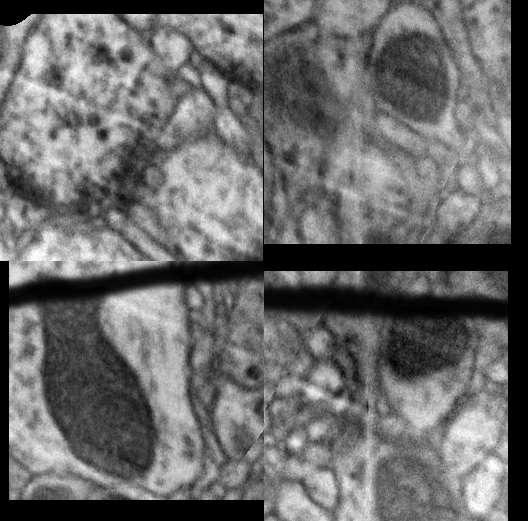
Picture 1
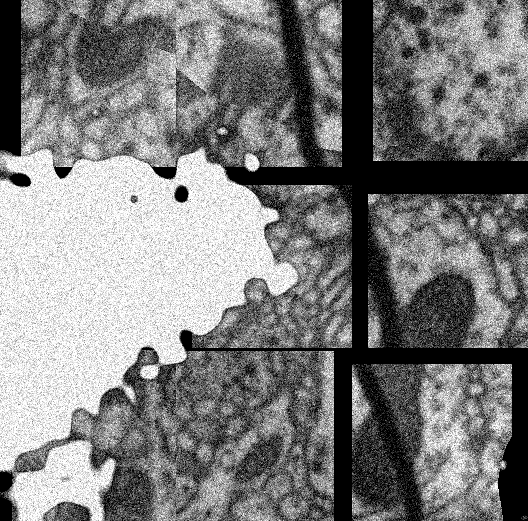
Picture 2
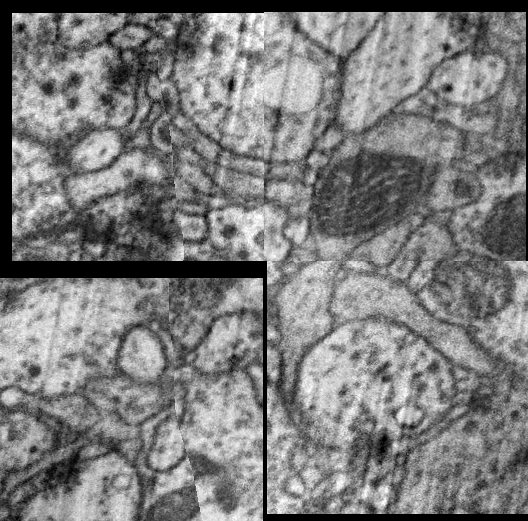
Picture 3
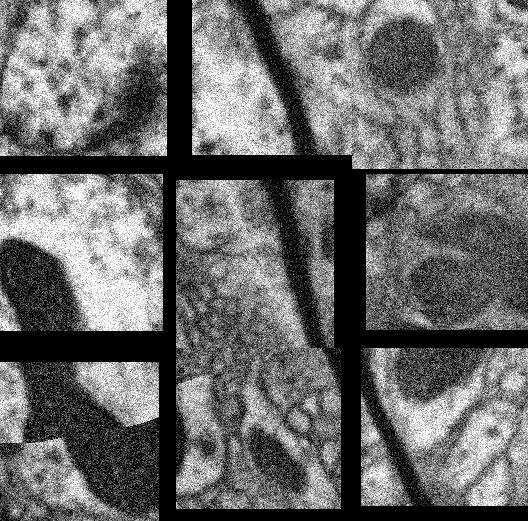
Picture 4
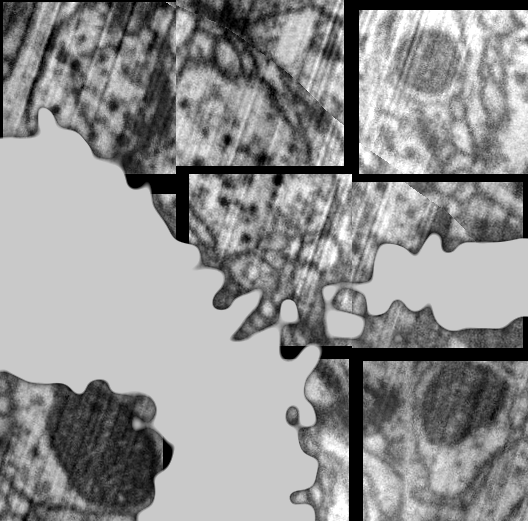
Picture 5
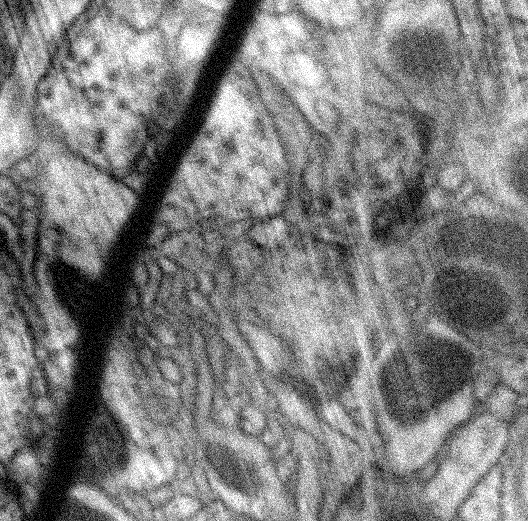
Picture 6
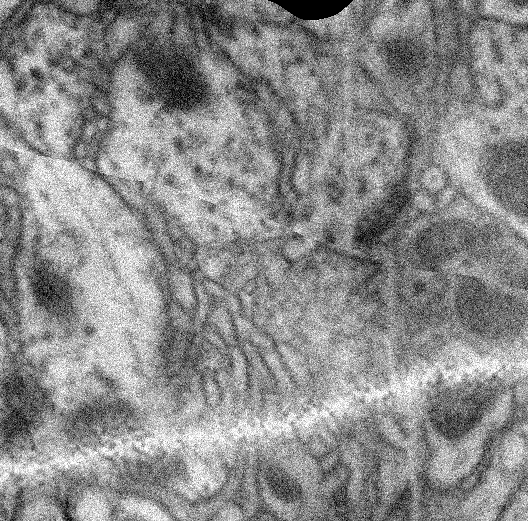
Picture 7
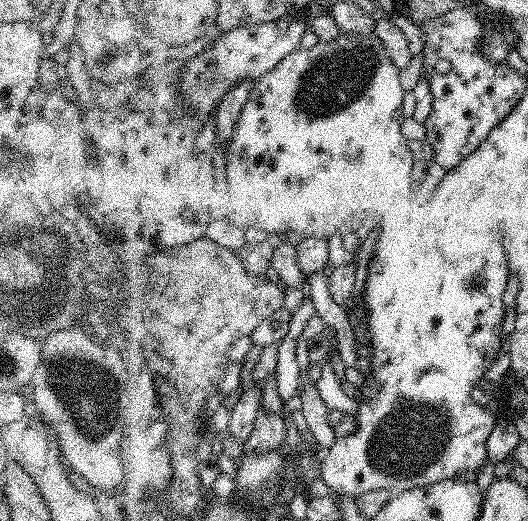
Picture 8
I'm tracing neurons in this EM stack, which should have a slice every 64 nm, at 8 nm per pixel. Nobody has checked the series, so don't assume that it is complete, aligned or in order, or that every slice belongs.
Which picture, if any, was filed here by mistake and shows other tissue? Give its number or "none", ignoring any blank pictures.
3

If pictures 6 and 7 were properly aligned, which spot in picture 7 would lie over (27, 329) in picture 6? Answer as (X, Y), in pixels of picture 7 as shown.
(1, 322)

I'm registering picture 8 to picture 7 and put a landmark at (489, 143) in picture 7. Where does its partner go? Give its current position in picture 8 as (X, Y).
(19, 148)

